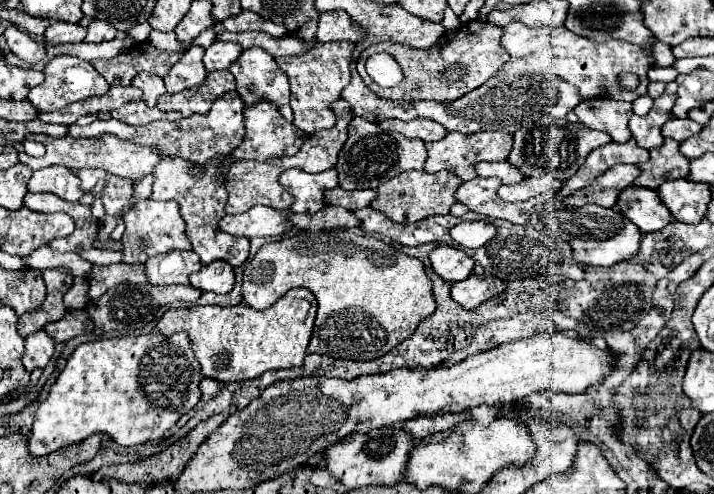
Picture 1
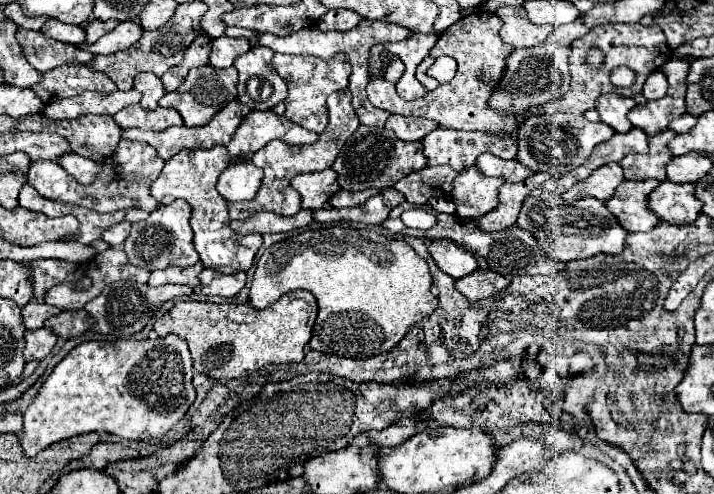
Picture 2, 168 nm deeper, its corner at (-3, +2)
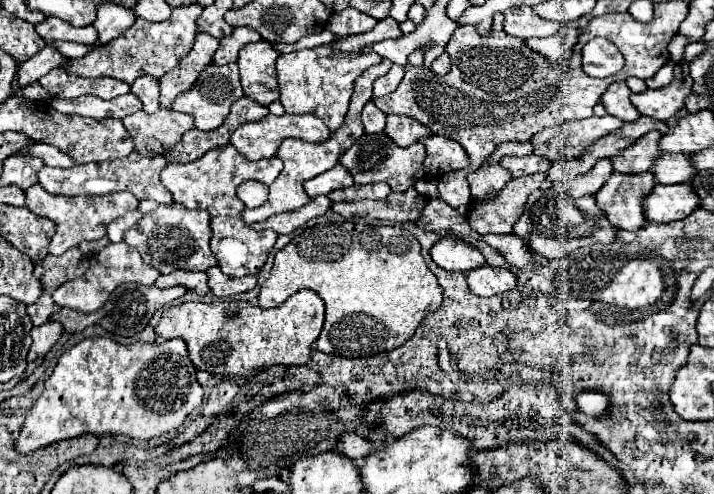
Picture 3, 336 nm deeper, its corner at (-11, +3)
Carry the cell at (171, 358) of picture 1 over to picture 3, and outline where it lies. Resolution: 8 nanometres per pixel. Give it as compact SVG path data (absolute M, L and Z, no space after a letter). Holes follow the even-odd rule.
M109 336L85 338L59 358L43 394L23 422L15 450L29 454L47 444L83 434L125 434L149 440L175 430L203 400L203 388L195 372L183 340L123 346Z

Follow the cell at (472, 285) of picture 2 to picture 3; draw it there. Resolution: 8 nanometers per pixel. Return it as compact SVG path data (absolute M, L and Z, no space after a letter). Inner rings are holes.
M481 266L467 272L467 284L473 294L487 298L513 290L517 286L517 276L507 268Z

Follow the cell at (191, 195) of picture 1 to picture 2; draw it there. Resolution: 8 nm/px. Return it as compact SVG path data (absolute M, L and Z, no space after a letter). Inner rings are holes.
M215 145L211 149L183 149L161 169L159 177L151 183L151 197L159 205L167 205L175 199L185 199L193 213L191 213L191 229L195 235L195 249L205 267L213 267L221 273L235 273L247 271L255 259L257 249L261 247L263 239L259 235L237 235L229 229L229 215L227 203L217 191L217 179L227 169L231 157L223 145Z

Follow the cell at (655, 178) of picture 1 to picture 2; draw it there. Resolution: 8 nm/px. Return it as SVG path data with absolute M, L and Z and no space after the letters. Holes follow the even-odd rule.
M665 129L659 135L649 139L649 151L645 155L627 155L621 161L625 179L631 179L631 181L645 181L645 179L665 181L667 179L665 167L673 159L671 151L667 151L667 143L675 135L677 133L673 129Z

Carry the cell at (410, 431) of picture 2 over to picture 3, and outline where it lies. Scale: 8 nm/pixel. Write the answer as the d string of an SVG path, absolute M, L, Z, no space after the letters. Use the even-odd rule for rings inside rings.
M347 432L347 434L343 434L343 438L339 438L335 450L351 460L357 460L357 458L365 458L371 452L375 452L375 446L373 446L373 442L367 442L365 438L357 436L355 432Z

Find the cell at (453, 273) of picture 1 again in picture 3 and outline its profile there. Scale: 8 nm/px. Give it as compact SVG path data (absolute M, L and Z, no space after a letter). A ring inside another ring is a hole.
M441 238L429 250L429 254L439 268L451 270L451 272L469 272L473 268L485 266L483 254L477 248L457 238Z

